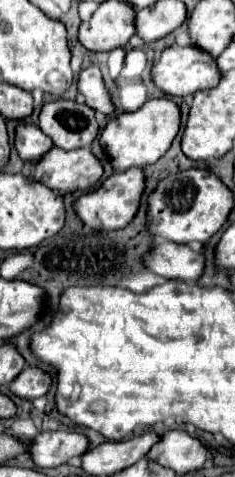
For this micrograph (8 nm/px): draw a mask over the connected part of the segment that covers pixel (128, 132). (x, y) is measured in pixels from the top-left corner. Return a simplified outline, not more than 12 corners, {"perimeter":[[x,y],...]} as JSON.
{"perimeter":[[167,98],[123,112],[101,132],[121,172],[155,164],[179,132]]}

